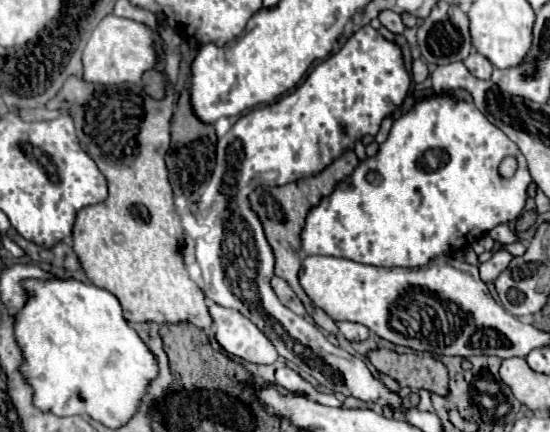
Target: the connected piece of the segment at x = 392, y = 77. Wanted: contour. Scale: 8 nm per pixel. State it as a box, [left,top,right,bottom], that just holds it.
[196,26,410,410]

